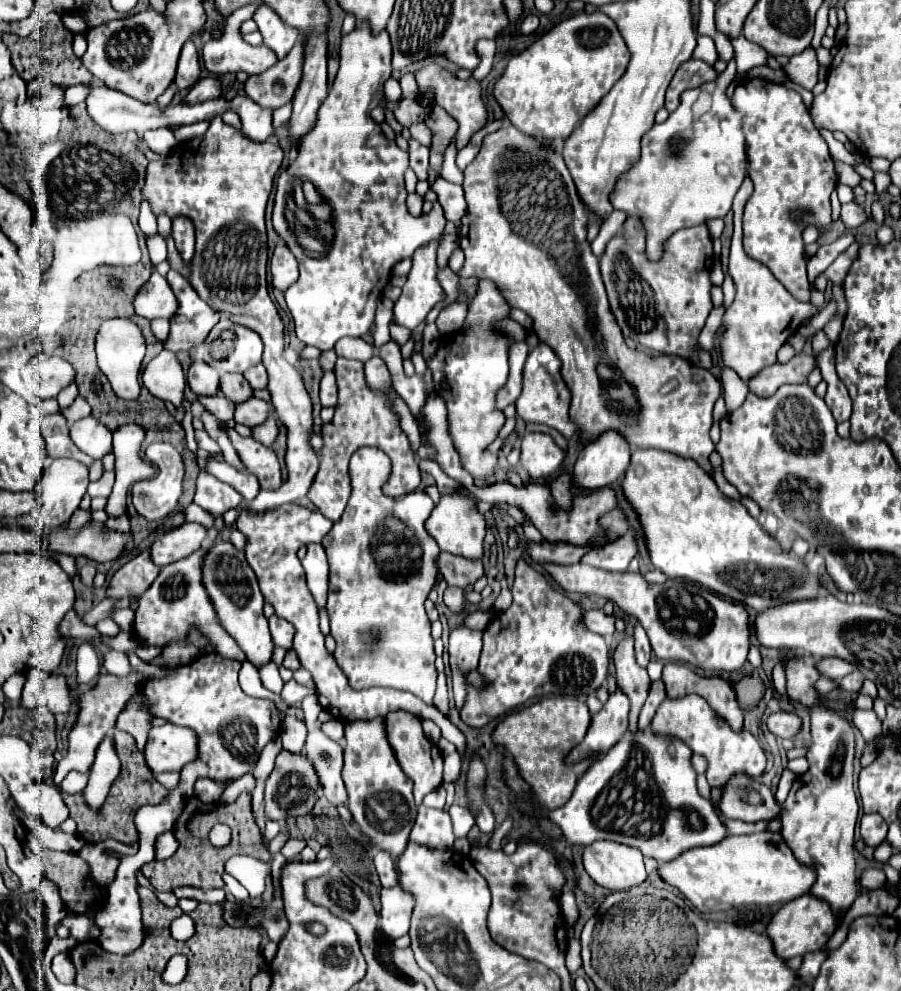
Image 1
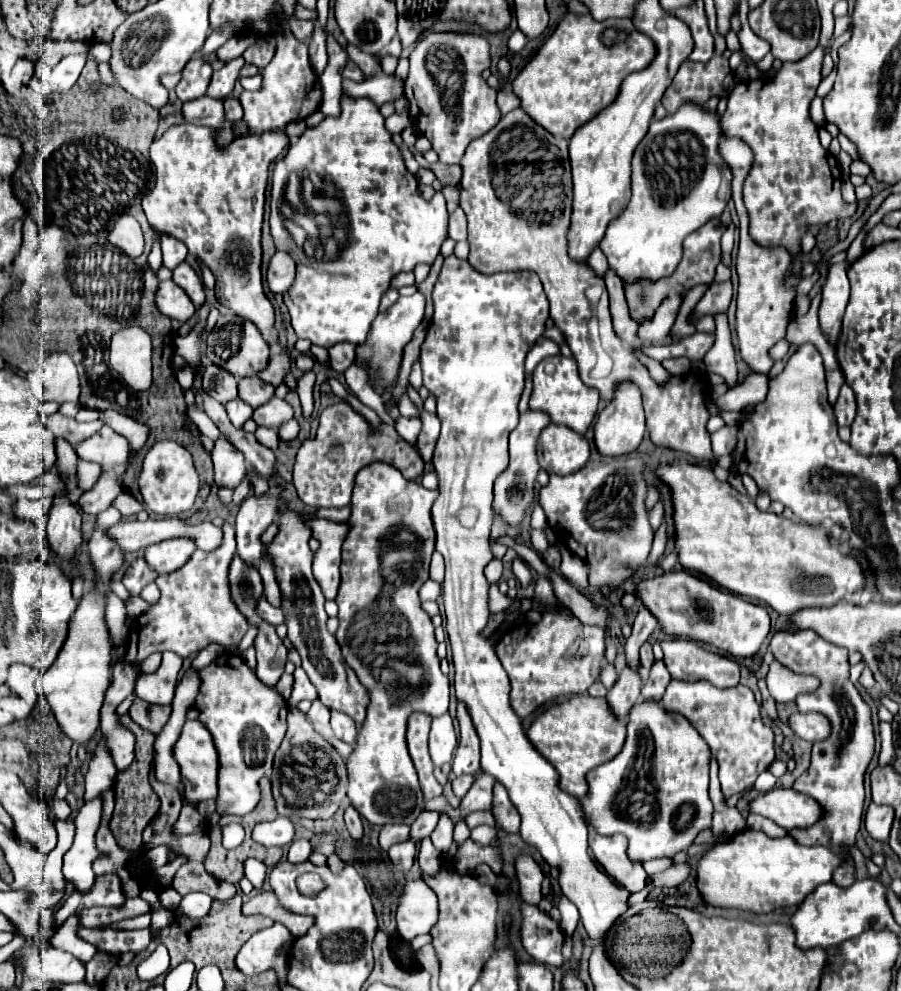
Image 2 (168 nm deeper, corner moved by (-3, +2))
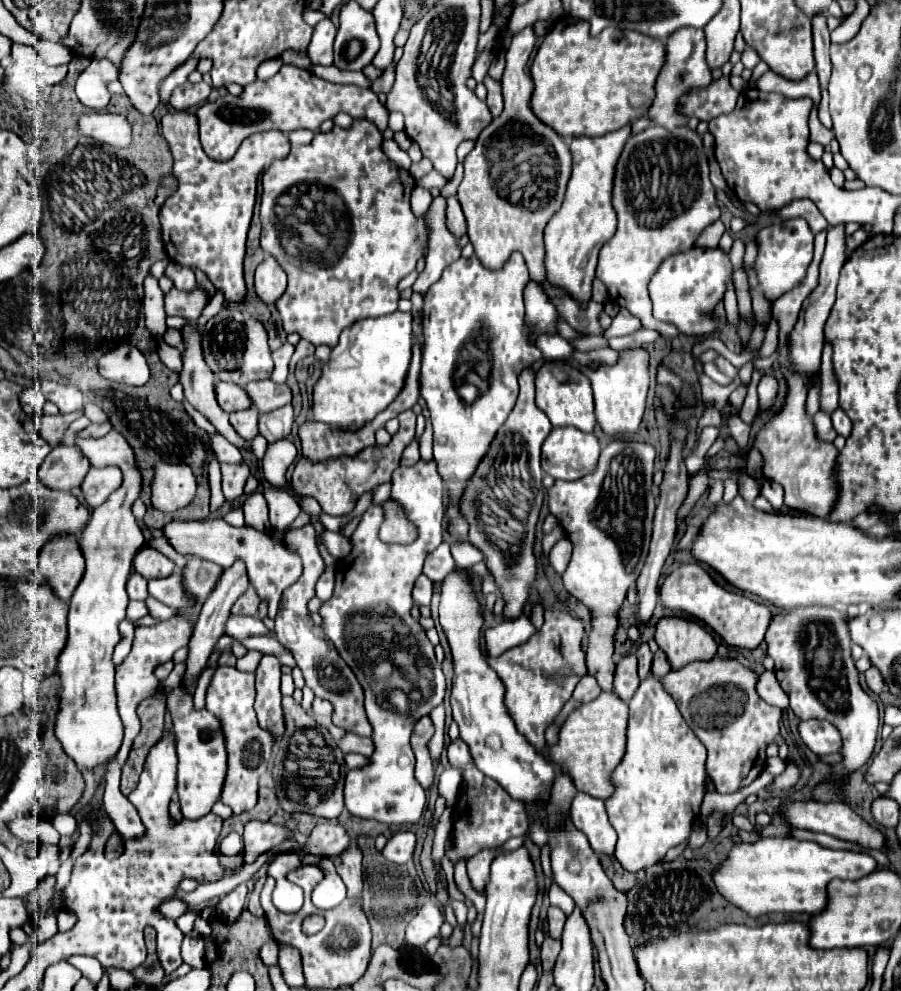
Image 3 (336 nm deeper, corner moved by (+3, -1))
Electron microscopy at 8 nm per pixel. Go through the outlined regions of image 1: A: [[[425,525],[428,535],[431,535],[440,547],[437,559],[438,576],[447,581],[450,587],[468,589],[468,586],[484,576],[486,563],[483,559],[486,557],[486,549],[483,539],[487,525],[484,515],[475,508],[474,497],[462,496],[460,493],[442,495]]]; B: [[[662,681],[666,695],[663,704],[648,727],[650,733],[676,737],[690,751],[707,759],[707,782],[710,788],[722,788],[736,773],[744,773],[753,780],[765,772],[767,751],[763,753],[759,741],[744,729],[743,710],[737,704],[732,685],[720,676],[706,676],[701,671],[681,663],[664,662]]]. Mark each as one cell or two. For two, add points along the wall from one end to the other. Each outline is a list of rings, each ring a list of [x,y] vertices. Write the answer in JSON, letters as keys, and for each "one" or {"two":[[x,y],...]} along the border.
{"A":{"two":[[440,552],[448,551],[461,556],[482,560]]},"B":{"two":[[667,697],[679,697],[691,693],[698,694],[732,730],[739,731],[743,728]]}}

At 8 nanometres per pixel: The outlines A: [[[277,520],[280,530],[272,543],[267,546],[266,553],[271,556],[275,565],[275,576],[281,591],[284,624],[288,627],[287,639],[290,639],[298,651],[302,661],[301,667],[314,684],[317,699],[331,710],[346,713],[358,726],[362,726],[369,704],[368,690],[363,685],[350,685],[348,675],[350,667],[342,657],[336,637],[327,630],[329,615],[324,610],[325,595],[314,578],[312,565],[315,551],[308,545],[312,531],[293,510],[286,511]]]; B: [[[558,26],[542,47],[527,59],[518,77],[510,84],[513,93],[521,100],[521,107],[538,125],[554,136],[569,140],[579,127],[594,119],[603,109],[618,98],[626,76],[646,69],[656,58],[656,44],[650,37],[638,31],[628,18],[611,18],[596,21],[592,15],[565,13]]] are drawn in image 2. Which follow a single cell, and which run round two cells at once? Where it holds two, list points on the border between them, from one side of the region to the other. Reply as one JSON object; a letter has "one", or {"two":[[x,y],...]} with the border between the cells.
{"A":"one","B":"one"}

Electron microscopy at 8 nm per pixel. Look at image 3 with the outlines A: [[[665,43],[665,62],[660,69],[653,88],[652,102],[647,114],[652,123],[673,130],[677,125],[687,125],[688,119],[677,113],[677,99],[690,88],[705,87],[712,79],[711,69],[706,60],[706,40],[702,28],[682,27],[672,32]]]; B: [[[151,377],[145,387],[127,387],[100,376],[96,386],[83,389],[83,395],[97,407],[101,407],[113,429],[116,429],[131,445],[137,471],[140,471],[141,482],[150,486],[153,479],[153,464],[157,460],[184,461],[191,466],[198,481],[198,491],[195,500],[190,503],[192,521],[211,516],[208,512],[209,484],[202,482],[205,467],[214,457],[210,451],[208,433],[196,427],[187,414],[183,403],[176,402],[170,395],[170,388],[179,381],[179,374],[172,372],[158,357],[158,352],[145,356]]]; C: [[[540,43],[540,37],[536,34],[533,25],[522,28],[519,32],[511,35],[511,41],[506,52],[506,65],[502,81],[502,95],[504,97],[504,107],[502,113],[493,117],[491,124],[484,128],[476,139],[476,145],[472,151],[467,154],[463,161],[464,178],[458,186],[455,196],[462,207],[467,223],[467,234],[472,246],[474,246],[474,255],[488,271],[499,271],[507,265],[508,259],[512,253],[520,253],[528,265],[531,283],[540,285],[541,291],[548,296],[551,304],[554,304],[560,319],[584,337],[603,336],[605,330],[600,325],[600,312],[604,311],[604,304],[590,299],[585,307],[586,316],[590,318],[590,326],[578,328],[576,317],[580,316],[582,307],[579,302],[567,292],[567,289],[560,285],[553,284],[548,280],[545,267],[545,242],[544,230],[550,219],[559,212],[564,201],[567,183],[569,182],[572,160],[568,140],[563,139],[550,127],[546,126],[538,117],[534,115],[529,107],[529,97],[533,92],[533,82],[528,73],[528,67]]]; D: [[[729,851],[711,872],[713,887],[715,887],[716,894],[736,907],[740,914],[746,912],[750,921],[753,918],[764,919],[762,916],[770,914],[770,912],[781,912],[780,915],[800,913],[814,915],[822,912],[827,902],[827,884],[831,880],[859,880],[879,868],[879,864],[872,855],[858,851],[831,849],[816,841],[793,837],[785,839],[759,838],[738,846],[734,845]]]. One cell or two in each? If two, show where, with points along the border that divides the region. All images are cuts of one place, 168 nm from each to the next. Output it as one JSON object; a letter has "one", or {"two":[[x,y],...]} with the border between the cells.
{"A":"one","B":"one","C":"one","D":"one"}

